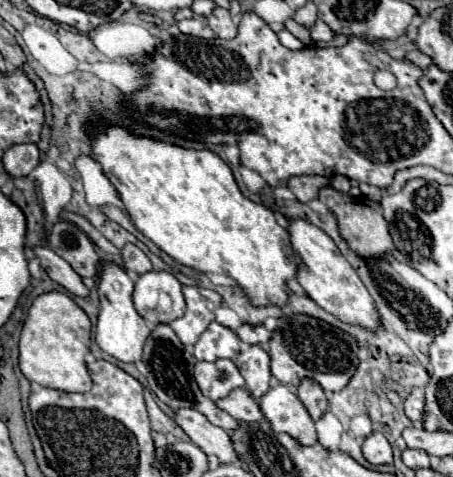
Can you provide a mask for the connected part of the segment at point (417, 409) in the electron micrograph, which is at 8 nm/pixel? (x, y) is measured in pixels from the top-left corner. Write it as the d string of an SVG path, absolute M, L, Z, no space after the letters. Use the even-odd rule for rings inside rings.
M413 388L411 394L403 402L403 408L405 408L407 418L413 420L415 424L421 424L423 422L423 402L425 402L425 396L423 396L423 390L421 388Z

